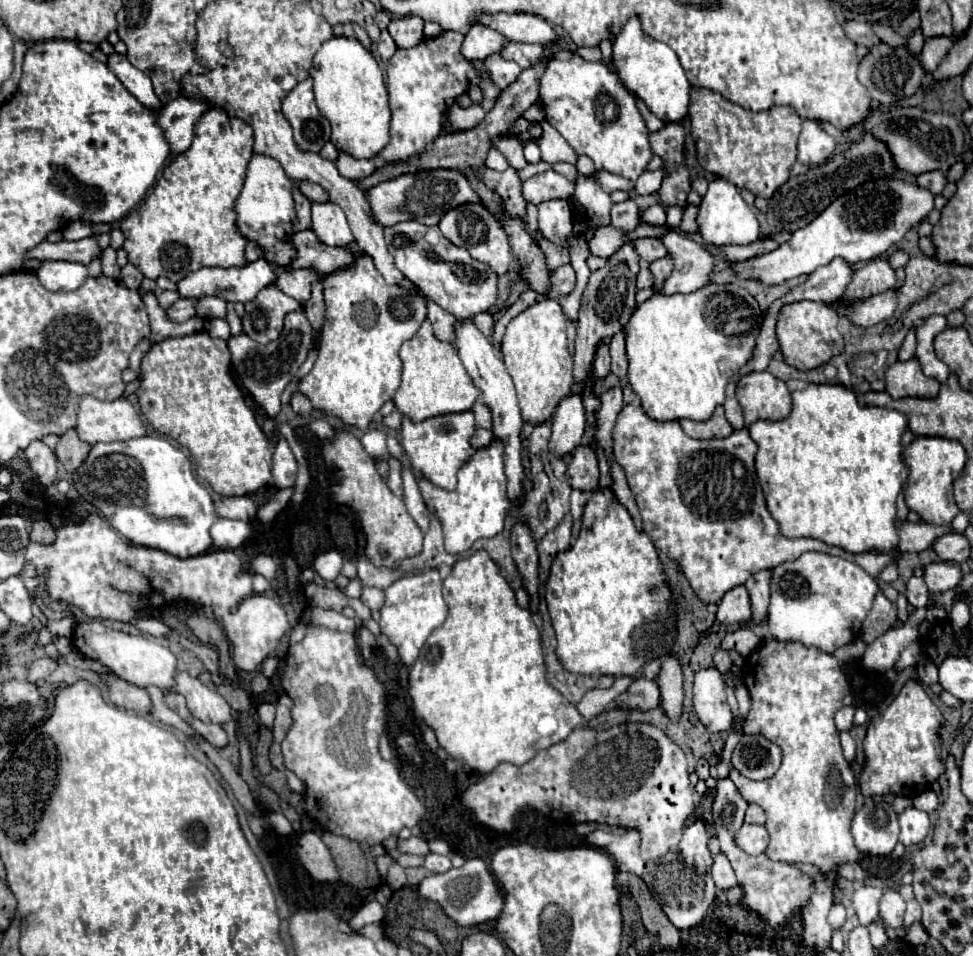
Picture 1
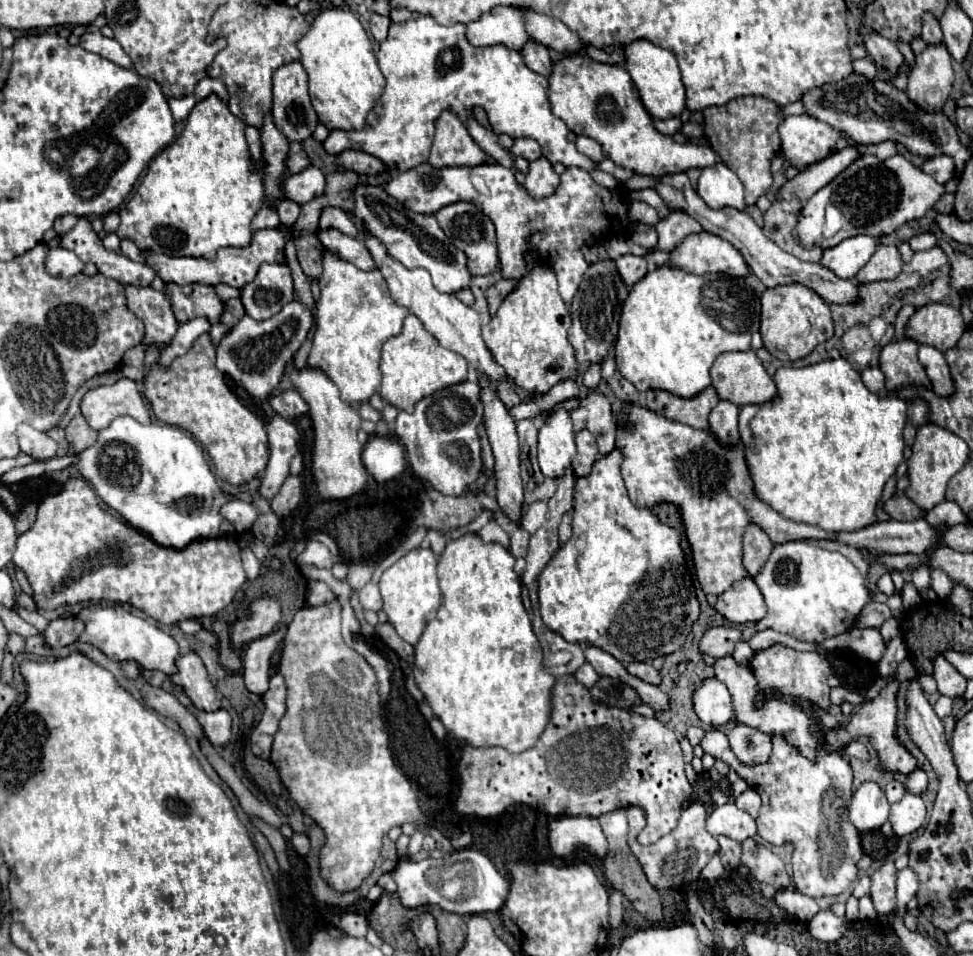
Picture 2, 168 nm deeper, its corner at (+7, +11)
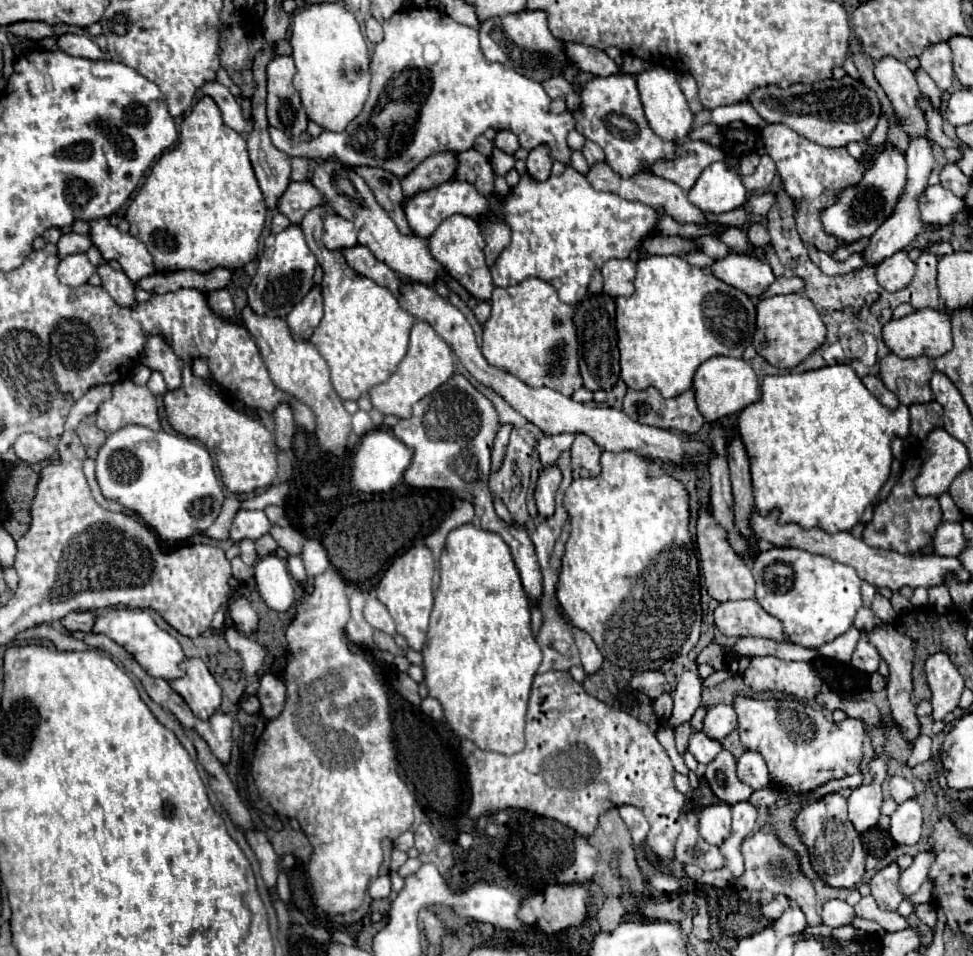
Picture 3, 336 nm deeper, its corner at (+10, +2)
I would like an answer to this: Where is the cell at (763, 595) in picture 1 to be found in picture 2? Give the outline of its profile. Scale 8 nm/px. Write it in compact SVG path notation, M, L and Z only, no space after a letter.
M749 523L743 533L743 565L749 571L749 575L757 575L759 569L765 565L773 551L773 543L767 537L767 533L755 525Z

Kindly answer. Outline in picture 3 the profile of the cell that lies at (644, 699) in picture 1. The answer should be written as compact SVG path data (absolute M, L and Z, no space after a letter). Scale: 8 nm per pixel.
M640 672L634 674L630 680L630 686L634 690L644 692L648 698L658 698L664 692L670 692L670 684L664 680L660 672Z

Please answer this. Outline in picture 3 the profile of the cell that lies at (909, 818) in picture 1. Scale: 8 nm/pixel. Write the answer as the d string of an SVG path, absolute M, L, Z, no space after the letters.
M914 800L902 802L890 816L890 836L898 844L916 844L922 836L922 808Z

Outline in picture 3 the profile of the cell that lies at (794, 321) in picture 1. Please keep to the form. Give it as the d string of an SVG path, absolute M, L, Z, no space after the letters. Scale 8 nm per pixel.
M784 294L758 300L756 310L756 334L752 344L756 352L776 368L798 366L812 350L820 348L826 342L826 326L816 306L812 306L812 300L802 294Z

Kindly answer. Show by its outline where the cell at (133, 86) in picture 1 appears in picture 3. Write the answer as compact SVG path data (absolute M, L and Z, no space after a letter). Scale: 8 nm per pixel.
M64 34L58 38L58 46L62 52L70 56L80 56L88 60L108 60L106 52L102 52L92 38L78 36L78 34Z

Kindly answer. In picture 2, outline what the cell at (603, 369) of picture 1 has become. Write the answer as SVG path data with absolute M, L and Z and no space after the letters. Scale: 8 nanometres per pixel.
M591 365L591 367L583 373L583 377L581 377L581 383L583 383L585 387L589 387L589 389L595 389L595 387L599 385L599 381L601 381L601 365Z

